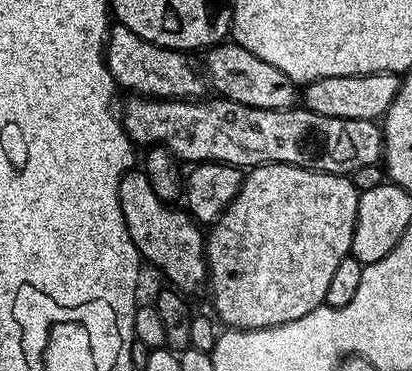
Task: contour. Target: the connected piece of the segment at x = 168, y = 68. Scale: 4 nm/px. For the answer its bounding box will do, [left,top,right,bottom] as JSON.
[106,22,200,100]

